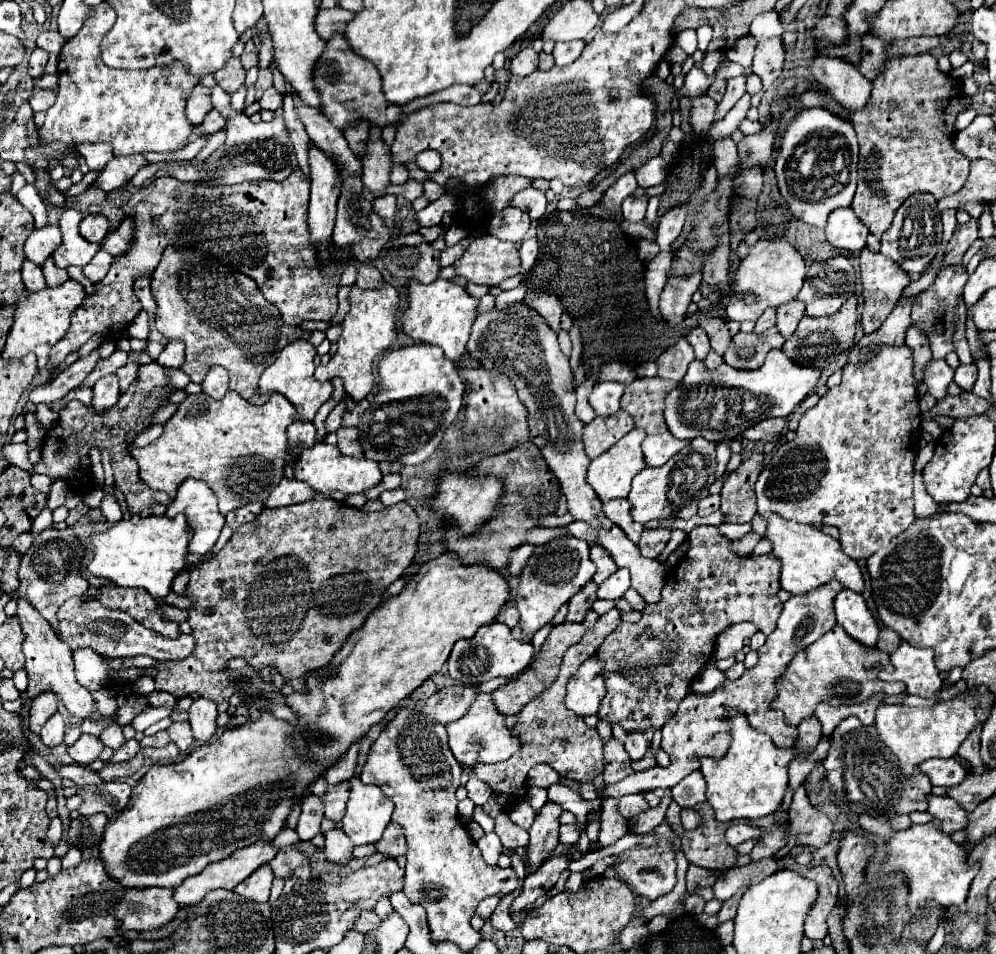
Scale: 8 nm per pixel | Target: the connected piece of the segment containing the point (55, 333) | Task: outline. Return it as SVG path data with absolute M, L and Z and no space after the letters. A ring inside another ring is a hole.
M67 280L57 288L45 288L35 294L23 296L15 306L15 322L9 330L7 344L1 356L9 360L9 358L23 358L25 354L33 352L37 356L37 366L45 368L51 346L63 338L63 334L69 328L69 318L83 298L85 298L85 290L75 280Z

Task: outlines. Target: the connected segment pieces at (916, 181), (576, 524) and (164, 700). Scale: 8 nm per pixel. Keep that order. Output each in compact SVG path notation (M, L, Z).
M931 54L887 58L883 72L873 80L871 98L863 110L847 110L819 84L811 86L811 90L823 96L823 108L835 114L847 114L857 132L861 148L859 184L851 208L875 238L881 238L891 226L899 204L907 196L931 192L941 200L965 184L969 160L955 150L953 134L957 114L969 108L971 100L963 96L959 82L939 72L937 60Z
M574 521L564 527L568 534L586 540L590 545L593 543L593 540L595 540L595 536L597 536L595 529L585 522Z
M157 690L147 696L147 702L151 706L163 706L163 708L169 708L169 710L173 710L177 706L177 700L173 700L173 696L169 692L157 692Z

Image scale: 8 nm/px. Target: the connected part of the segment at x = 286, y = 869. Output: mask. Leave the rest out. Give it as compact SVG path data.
M295 846L281 848L275 858L269 862L275 876L287 878L311 878L311 856L299 852Z

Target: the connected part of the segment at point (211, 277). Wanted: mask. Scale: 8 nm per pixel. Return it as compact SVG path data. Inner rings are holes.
M167 248L163 260L151 276L151 290L159 306L155 326L167 340L185 342L185 362L181 370L193 382L199 384L203 372L219 364L229 372L229 388L249 400L251 396L259 394L259 376L267 364L275 360L283 344L297 340L299 336L311 340L315 346L325 340L323 332L319 330L309 332L301 330L299 326L287 326L281 320L277 306L265 300L251 278L199 260L201 258L197 256L189 256L189 252Z

